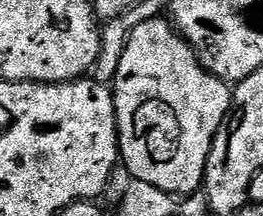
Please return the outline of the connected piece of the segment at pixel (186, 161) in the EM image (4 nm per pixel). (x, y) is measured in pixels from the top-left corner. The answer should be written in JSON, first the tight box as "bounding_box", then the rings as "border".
{"bounding_box":[112,17,231,197],"border":[[[157,17],[132,29],[112,82],[114,116],[118,122],[118,150],[131,176],[171,195],[189,197],[203,186],[206,162],[214,134],[230,108],[231,88],[226,80],[210,75],[198,63],[194,50],[174,30],[169,18]]]}

